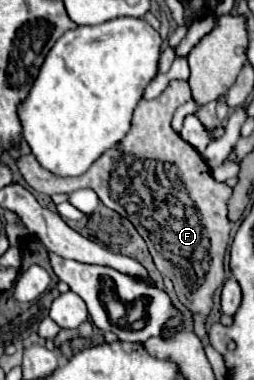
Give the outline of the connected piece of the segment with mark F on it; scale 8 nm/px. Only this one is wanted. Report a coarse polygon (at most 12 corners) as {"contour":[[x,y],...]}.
{"contour":[[187,81],[141,99],[87,173],[21,155],[39,193],[91,187],[143,235],[205,335],[225,281],[227,201],[173,127]]}

